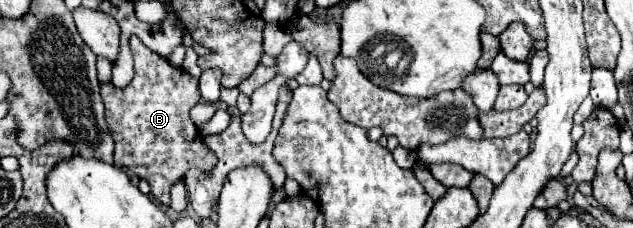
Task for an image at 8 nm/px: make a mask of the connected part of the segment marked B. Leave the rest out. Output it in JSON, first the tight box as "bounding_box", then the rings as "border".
{"bounding_box":[101,36,215,204],"border":[[[131,36],[129,44],[131,44],[133,58],[135,58],[135,76],[129,82],[129,86],[117,88],[111,82],[101,82],[101,98],[103,98],[103,104],[105,104],[105,120],[107,120],[107,126],[109,126],[109,134],[113,136],[113,142],[115,142],[115,164],[127,166],[139,178],[145,178],[151,186],[151,194],[159,202],[169,204],[169,188],[175,182],[183,180],[187,168],[197,166],[201,170],[209,170],[215,164],[213,152],[209,152],[209,148],[205,148],[205,144],[199,136],[199,130],[195,128],[195,124],[189,118],[189,110],[201,100],[199,92],[197,92],[199,80],[189,76],[181,68],[171,66],[167,58],[151,52],[137,36]]]}

